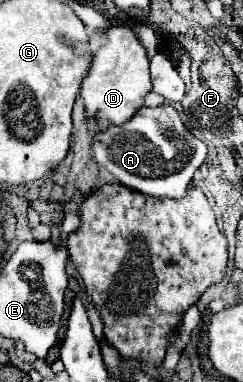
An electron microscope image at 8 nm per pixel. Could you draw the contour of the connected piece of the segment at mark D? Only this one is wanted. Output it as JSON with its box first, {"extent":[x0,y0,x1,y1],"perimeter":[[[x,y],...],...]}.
{"extent":[80,27,152,127],"perimeter":[[[110,27],[108,41],[94,53],[90,71],[82,81],[80,95],[84,99],[86,113],[98,113],[102,127],[106,127],[106,123],[124,123],[126,119],[130,119],[138,111],[138,107],[144,105],[144,97],[152,89],[148,67],[150,59],[136,33],[130,27]]]}

